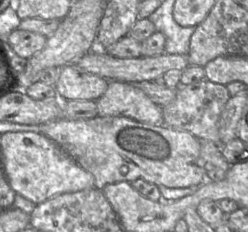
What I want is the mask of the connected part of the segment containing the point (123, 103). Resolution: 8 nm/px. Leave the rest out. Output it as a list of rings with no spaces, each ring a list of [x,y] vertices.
[[[109,81],[105,93],[96,100],[98,116],[122,116],[148,124],[163,124],[162,107],[155,104],[142,90],[133,84]]]

